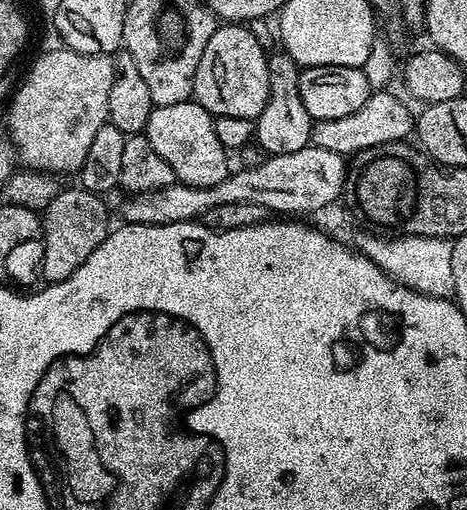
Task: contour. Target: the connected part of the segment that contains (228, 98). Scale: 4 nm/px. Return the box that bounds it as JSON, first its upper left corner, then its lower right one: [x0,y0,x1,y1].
[192,23,269,121]

